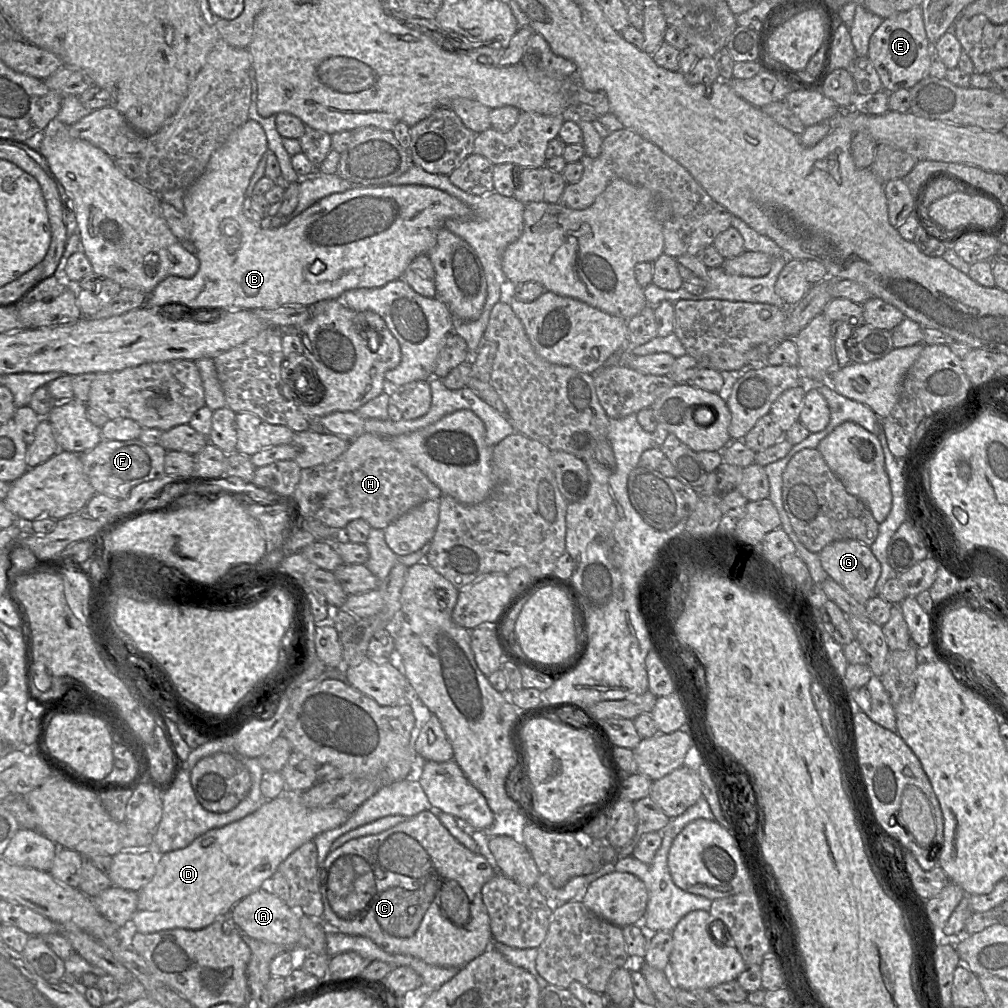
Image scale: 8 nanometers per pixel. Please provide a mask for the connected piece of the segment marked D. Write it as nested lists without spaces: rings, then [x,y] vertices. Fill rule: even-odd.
[[[283,793],[280,797],[272,800],[266,800],[265,803],[255,812],[247,815],[241,820],[235,821],[223,827],[214,828],[196,838],[190,845],[185,848],[170,851],[164,854],[157,854],[156,873],[152,880],[145,885],[138,893],[138,904],[133,914],[130,928],[143,934],[159,932],[161,930],[170,930],[175,928],[199,930],[212,924],[218,917],[229,915],[232,908],[241,900],[268,885],[270,879],[278,870],[279,865],[295,850],[308,841],[325,831],[332,830],[344,824],[352,813],[339,808],[317,809],[309,808],[300,801],[300,793]]]

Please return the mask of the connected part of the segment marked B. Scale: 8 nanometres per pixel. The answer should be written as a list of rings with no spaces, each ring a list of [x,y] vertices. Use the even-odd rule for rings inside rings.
[[[249,119],[242,126],[231,133],[228,139],[211,155],[205,171],[184,193],[184,213],[188,217],[191,225],[189,240],[195,245],[196,256],[200,266],[197,273],[191,278],[178,276],[168,276],[162,280],[155,289],[148,295],[146,305],[153,308],[162,306],[174,306],[178,309],[202,309],[206,311],[230,311],[275,309],[286,305],[311,306],[323,300],[337,300],[349,290],[361,288],[379,288],[387,283],[400,279],[409,264],[419,255],[428,254],[437,242],[437,235],[447,219],[458,218],[468,219],[472,217],[470,208],[448,193],[436,188],[420,185],[396,185],[396,186],[359,186],[353,187],[345,192],[328,195],[302,213],[294,217],[289,223],[279,228],[265,228],[247,218],[243,212],[243,205],[246,198],[246,190],[250,180],[255,173],[262,156],[268,150],[268,142],[264,129],[255,120]]]

